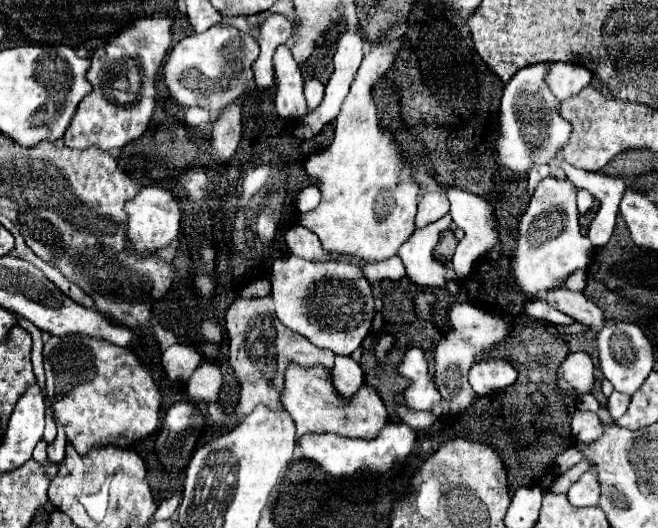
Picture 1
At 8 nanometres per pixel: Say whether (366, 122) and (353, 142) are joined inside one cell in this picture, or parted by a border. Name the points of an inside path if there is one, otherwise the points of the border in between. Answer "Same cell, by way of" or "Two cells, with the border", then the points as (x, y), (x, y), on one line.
Same cell, by way of (361, 132)

